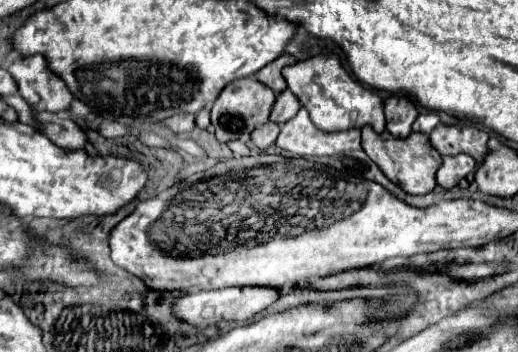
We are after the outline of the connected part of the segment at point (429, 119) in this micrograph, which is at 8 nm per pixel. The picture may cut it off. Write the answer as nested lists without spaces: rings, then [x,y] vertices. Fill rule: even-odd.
[[[424,113],[424,115],[418,115],[418,119],[414,121],[412,129],[414,131],[420,131],[420,133],[432,133],[432,129],[440,123],[440,117],[436,113]]]

